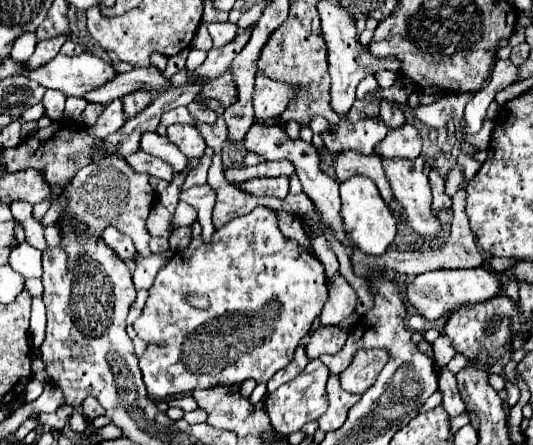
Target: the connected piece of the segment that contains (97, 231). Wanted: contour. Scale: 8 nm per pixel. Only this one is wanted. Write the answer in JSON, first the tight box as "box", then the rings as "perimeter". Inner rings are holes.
{"box":[56,156,156,262],"perimeter":[[[102,156],[102,158],[92,160],[92,164],[78,170],[78,174],[60,192],[60,196],[66,196],[68,204],[64,206],[64,212],[60,214],[56,222],[58,228],[62,228],[62,218],[66,214],[74,214],[74,220],[86,226],[86,236],[100,238],[106,226],[114,226],[134,240],[138,256],[136,262],[151,255],[150,234],[146,230],[146,218],[156,200],[156,192],[150,186],[150,176],[138,174],[136,170],[132,170],[124,158]]]}

